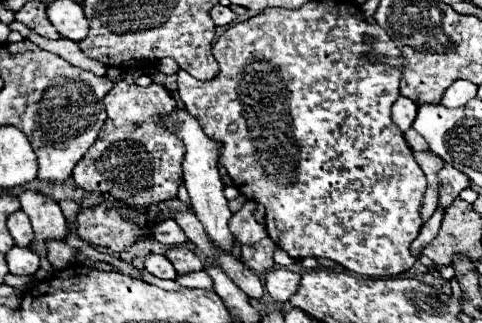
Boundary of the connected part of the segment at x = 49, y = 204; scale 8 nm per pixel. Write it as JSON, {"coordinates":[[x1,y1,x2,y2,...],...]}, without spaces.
{"coordinates":[[25,190,19,194,19,202,23,212,29,216,33,230,35,230,35,250,47,252,45,240,63,240,63,234,67,234,67,222,59,208,59,204,51,198,47,198,41,192]]}

